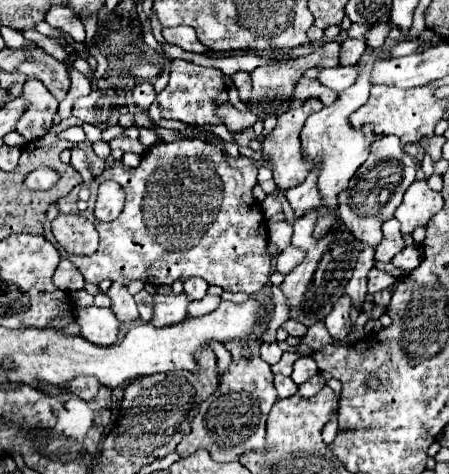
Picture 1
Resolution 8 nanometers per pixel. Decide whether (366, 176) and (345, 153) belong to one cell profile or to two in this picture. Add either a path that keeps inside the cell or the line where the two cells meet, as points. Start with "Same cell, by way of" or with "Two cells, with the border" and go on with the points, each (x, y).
Two cells, with the border (344, 226), (340, 216), (338, 216), (340, 194), (348, 187), (352, 176), (356, 175), (358, 168), (368, 159), (369, 149), (375, 137)

